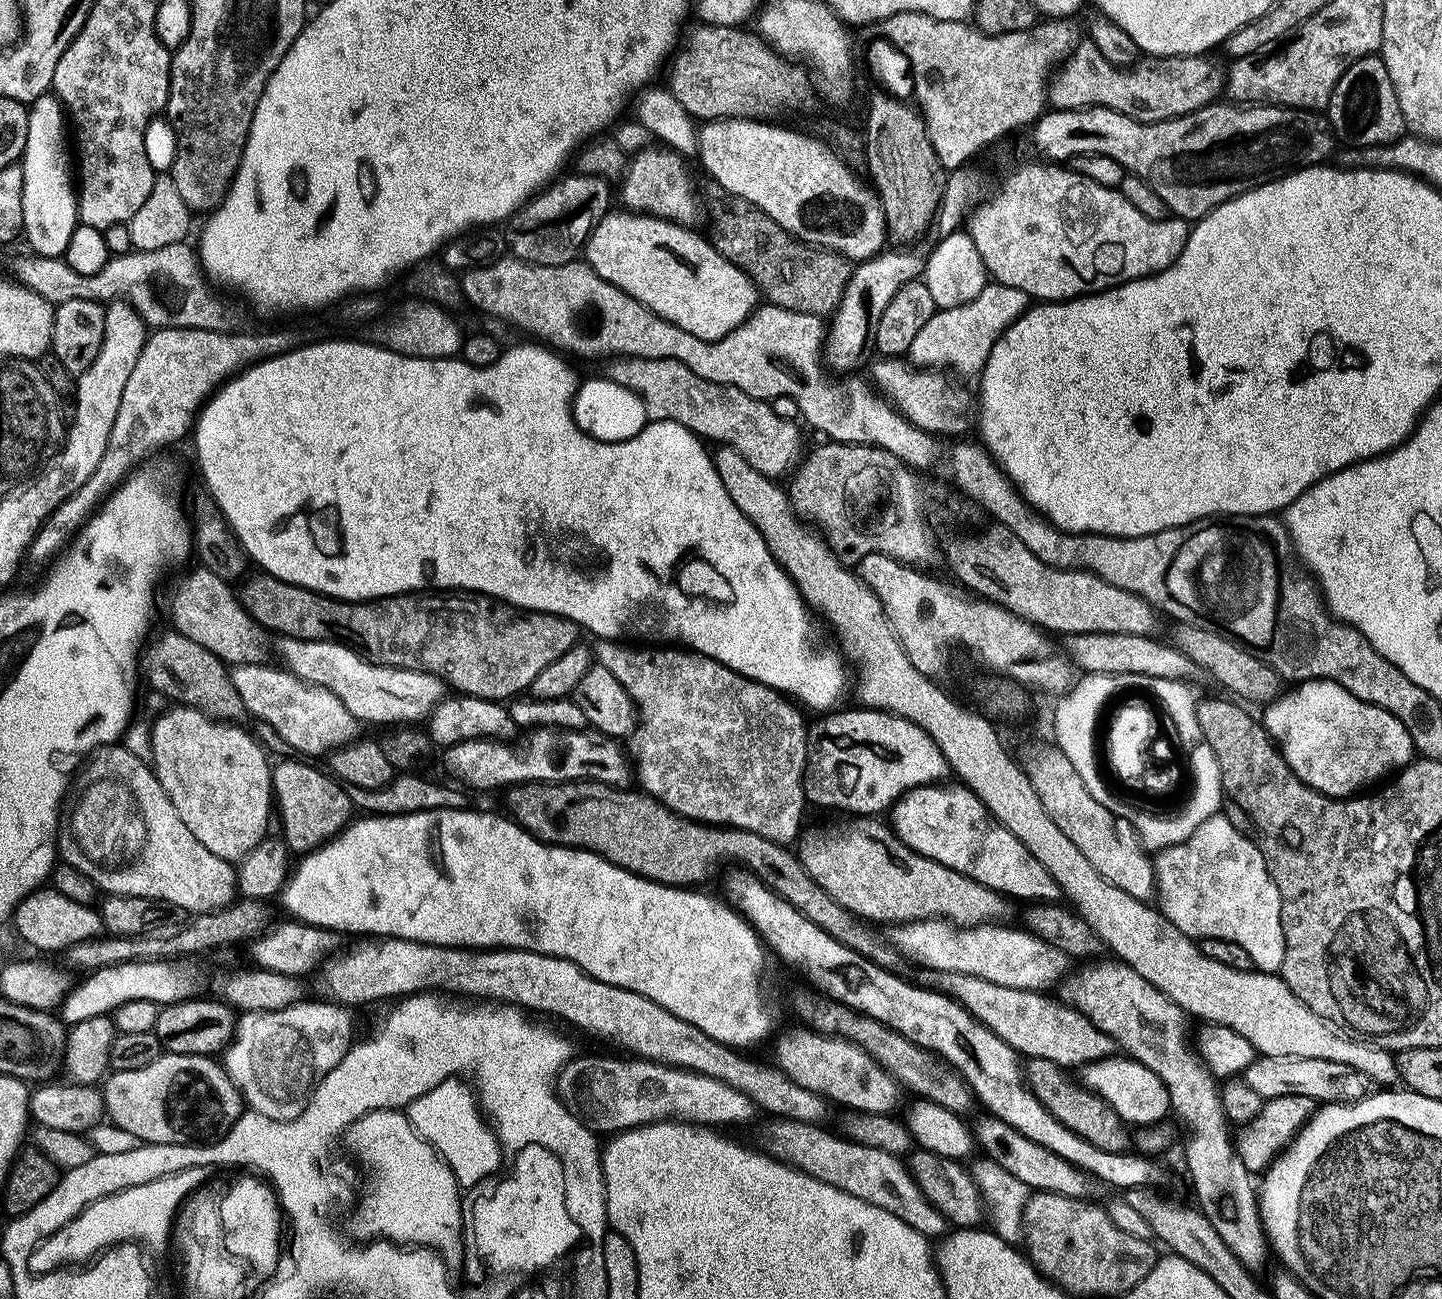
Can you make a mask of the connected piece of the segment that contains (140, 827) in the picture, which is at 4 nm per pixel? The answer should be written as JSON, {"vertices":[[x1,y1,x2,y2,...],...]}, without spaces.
{"vertices":[[119,743,95,749,83,761,74,780,70,804,71,800,72,809,66,812,58,829,58,856,63,863,74,866,74,870,82,870,82,874,89,876,99,891,107,895,168,901,188,914,213,912,233,901,237,891,235,867,210,853,195,838,174,810,151,765,139,760]]}

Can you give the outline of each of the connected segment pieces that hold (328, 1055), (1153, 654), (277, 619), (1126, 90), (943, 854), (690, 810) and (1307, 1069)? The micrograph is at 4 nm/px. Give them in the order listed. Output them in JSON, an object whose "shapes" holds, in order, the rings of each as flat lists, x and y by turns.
{"shapes":[[[292,1004,273,1012,245,1012,237,1019,232,1040,222,1053,222,1065,226,1074,239,1088,240,1096,251,1111,266,1118,290,1121,298,1118,308,1104,308,1097,314,1085,334,1066,338,1066,340,1057,347,1054,354,1043,352,1037,352,1016,347,1007,339,1004]],[[1130,633,1069,634,1063,639,1062,647,1072,660,1074,668,1092,675,1134,673,1191,682,1207,679,1208,675,1204,669,1190,658,1169,643,1162,644,1154,639,1155,637,1149,635]],[[267,574,256,575,260,576,249,575,239,585,241,588,238,588,238,599,240,605,254,617,261,629,269,633,281,632,281,637,290,640,328,640,326,620,330,606,334,610,335,598,323,596,321,592,312,592,302,586,294,586,290,582,282,582]],[[1088,38,1077,43,1051,77,1046,100,1053,109,1109,108,1138,122,1173,120,1204,108,1225,91,1226,72,1208,54,1199,56,1148,56,1131,67,1111,65]],[[933,782,924,784,921,788,910,790,901,796,890,809,890,827,901,842,910,850,970,878,987,888,993,888,1005,898,1020,898,1025,902,1056,902,1061,899,1062,893,1058,882,1050,876,1042,863,1038,862,1029,852,1022,841,1014,838,994,814,971,790,959,782]],[[610,640,597,641,594,646,595,663,606,666,606,670,610,670,610,674,614,674,618,682,622,682,622,686,636,703,638,723,635,732,627,737,626,748,630,753,630,759,634,765,634,776,638,784,640,780,639,787,649,796,658,798,658,802,662,802,679,816,685,816,687,820,697,820,700,824,714,824,726,828,741,828,775,844,791,845,793,843,791,840,800,832,800,819,804,816,804,808,806,809,804,771,808,765,810,751,810,728,807,723,804,725,803,714,805,713,785,693,776,692,770,686,746,678,730,670,730,666,709,656,703,656,700,652,685,650,680,646,656,646,653,647,656,648,653,652,648,648,651,647,629,646,624,642]],[[1258,1056,1242,1074,1242,1078,1252,1090,1265,1100,1283,1095,1300,1095,1317,1103,1346,1104,1363,1100,1374,1088,1368,1075,1344,1063,1330,1062,1328,1059,1298,1059,1288,1056]]]}

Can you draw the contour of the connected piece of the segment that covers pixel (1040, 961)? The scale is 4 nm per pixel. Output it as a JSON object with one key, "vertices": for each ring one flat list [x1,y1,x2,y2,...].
{"vertices":[[936,917,895,925,889,931,888,937,905,959,913,958,922,967,936,974,958,972,984,978,999,986,1041,993,1057,983,1056,988,1064,980,1063,976,1069,975,1070,957,1062,950,1048,945,1030,931,1022,928,1014,930,1004,926,993,922,961,928]]}

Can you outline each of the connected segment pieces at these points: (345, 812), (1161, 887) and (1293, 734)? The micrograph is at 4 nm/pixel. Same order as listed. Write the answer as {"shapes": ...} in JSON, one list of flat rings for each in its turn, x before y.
{"shapes":[[[304,758,298,760,284,760,281,764,278,762,272,764,272,795,274,797,274,812,278,817,280,815,280,832,284,844,287,845,289,853,307,854,315,848,321,848,328,841,344,831,354,819,352,813,352,800,348,797,349,789,336,778,329,774,323,768,315,768,315,763,309,762]],[[1212,816,1182,843,1157,851,1153,865,1156,892,1161,898,1158,908,1176,928,1193,940,1214,938,1239,944,1246,949,1257,971,1277,973,1280,970,1285,957,1285,934,1282,932,1278,886,1270,878,1265,859,1256,844,1234,827,1227,816]],[[1301,680,1293,688,1265,705,1262,723,1298,778,1322,794,1351,797,1367,789,1367,784,1399,772,1417,755,1408,727,1401,720,1354,698,1338,682]]]}

